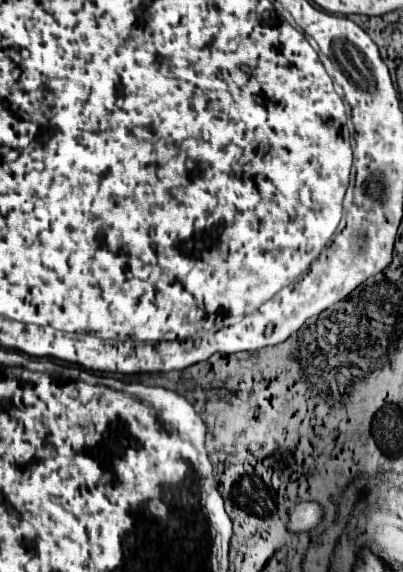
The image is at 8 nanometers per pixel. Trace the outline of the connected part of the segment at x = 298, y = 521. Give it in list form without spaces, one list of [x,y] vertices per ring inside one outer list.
[[[298,502],[294,508],[288,512],[288,522],[286,528],[290,532],[302,532],[302,530],[312,530],[318,526],[322,518],[322,508],[316,502]]]

